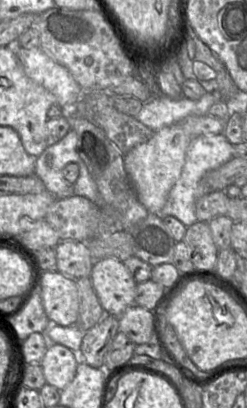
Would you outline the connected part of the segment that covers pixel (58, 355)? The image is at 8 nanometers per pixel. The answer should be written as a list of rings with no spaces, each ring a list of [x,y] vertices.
[[[50,343],[40,362],[46,383],[63,390],[76,375],[79,355],[71,349]]]

